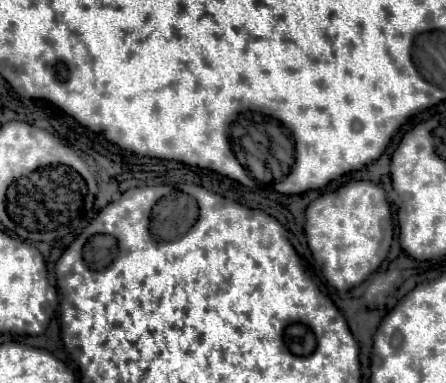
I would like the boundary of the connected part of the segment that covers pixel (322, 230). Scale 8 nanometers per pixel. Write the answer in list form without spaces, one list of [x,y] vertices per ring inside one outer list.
[[[354,180],[334,192],[326,192],[306,208],[304,232],[326,282],[336,290],[358,286],[384,262],[392,244],[394,226],[386,194],[380,186],[364,180]]]

